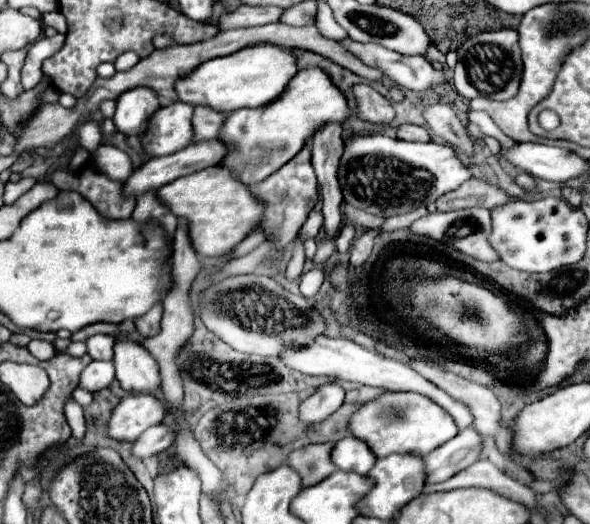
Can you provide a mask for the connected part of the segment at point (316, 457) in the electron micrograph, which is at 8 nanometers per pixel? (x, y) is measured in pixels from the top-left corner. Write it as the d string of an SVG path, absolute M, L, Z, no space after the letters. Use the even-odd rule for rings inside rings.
M319 443L319 445L307 445L303 449L289 453L287 465L301 475L303 487L319 483L321 479L329 477L335 471L329 459L329 451L331 451L331 443L327 445Z

